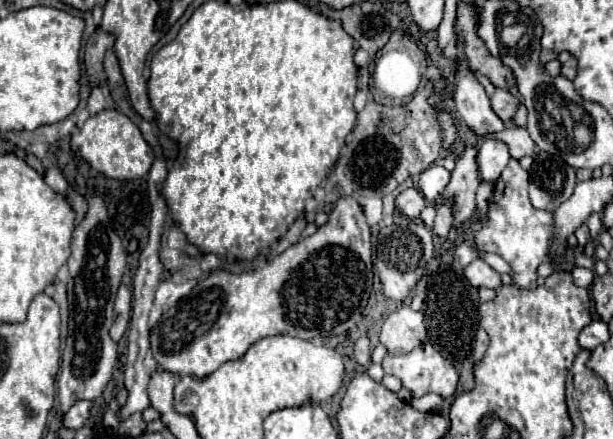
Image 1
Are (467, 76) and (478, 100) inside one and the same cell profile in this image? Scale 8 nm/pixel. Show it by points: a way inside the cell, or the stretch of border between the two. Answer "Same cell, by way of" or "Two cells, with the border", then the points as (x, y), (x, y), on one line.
Same cell, by way of (468, 89)

